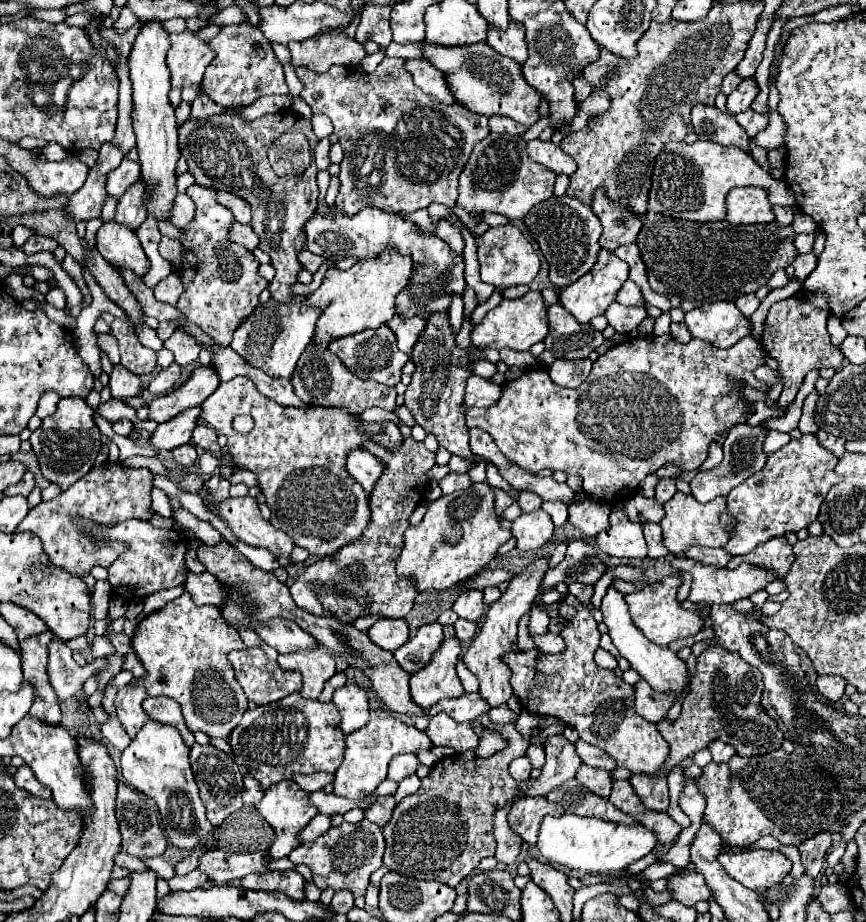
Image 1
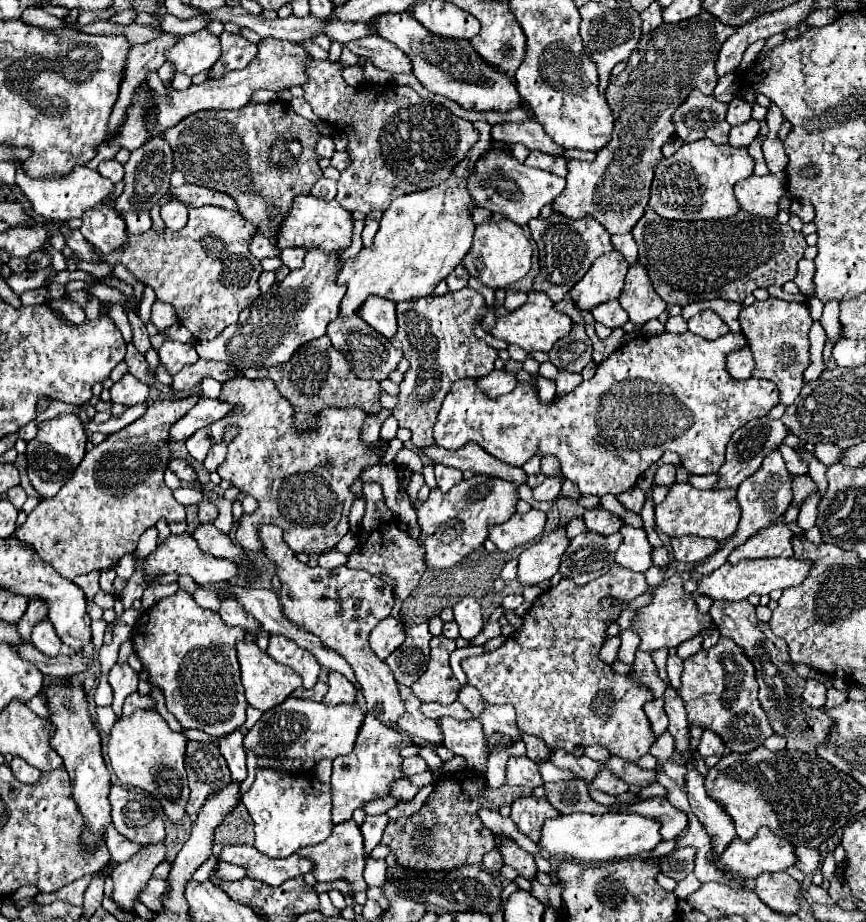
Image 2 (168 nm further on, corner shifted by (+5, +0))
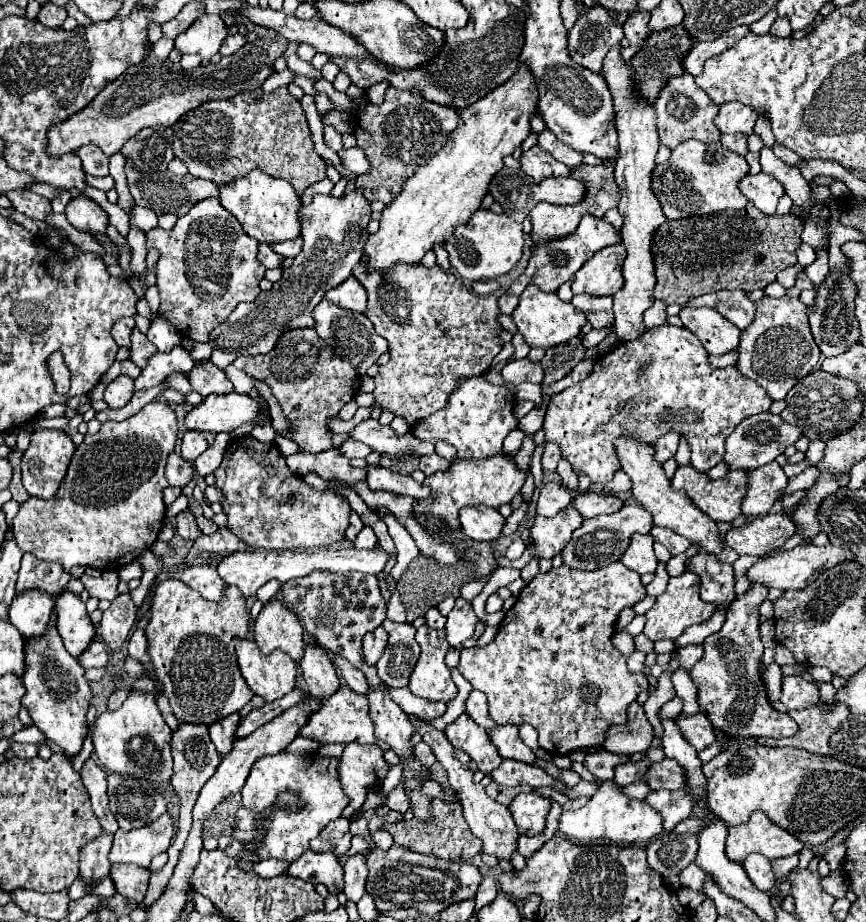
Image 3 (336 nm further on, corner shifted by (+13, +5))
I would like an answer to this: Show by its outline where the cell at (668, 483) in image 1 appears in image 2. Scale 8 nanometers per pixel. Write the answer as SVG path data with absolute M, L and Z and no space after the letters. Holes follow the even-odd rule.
M663 464L657 468L655 474L655 484L657 486L671 486L675 482L675 464Z

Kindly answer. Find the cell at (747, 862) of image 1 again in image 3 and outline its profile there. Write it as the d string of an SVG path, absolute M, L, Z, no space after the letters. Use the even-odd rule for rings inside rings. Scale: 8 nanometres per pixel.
M755 811L747 823L729 827L725 853L729 861L741 863L749 853L763 853L767 859L791 857L803 849L803 843L797 841L791 833L777 827L767 819L765 813Z

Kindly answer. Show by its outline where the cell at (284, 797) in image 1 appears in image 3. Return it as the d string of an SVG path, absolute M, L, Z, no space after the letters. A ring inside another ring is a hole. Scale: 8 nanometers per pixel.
M277 753L271 757L261 757L253 765L241 789L241 797L243 807L253 809L253 813L257 813L257 817L261 817L261 823L265 825L265 837L261 837L261 845L245 845L245 843L241 845L259 859L281 859L281 861L295 861L303 851L307 851L309 841L317 837L329 821L337 819L349 803L337 777L337 759L319 757L317 753L307 755ZM283 791L291 791L299 797L299 801L303 801L299 811L293 811L287 805L285 809L281 809L281 805L277 805L277 797Z

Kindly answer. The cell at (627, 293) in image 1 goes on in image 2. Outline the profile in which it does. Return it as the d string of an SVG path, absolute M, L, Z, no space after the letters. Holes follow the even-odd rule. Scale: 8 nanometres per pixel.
M635 262L635 266L629 268L619 302L623 310L629 314L629 320L639 326L657 318L665 310L665 302L653 290L647 270L639 262Z

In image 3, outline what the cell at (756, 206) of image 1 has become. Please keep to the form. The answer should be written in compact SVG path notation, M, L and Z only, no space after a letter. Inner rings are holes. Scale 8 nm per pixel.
M765 173L745 175L739 181L739 191L749 199L749 203L753 203L765 215L775 213L777 201L785 193L783 185L775 177Z

